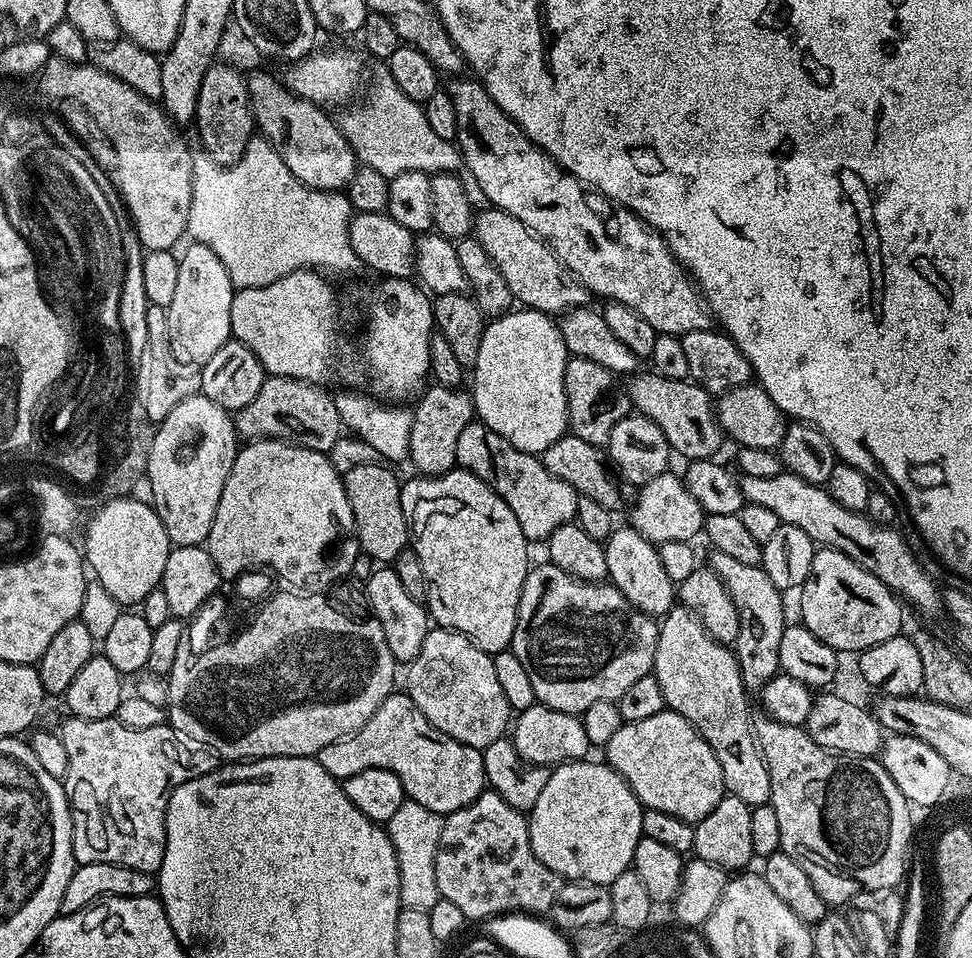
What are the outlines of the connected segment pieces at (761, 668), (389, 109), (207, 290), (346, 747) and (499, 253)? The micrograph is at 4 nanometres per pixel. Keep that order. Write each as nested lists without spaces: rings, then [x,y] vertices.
[[[713,551],[711,555],[710,567],[726,586],[740,615],[740,637],[736,639],[734,651],[740,664],[742,682],[745,689],[763,689],[764,684],[780,672],[780,643],[786,627],[781,589],[770,582],[761,566],[742,566],[742,562],[717,551]]]
[[[380,66],[376,72],[376,81],[363,93],[359,102],[347,109],[344,117],[339,117],[340,133],[354,150],[357,161],[370,170],[378,170],[378,174],[386,177],[397,176],[403,172],[454,172],[464,183],[469,194],[479,193],[478,182],[474,182],[474,174],[464,166],[460,150],[455,143],[446,138],[438,138],[426,122],[426,114],[421,105],[415,104],[394,82],[387,67]]]
[[[192,242],[189,248],[178,256],[178,283],[174,289],[174,298],[166,309],[168,322],[167,355],[173,356],[180,364],[196,364],[202,366],[214,358],[217,350],[222,350],[226,342],[233,339],[230,326],[230,306],[234,295],[234,285],[230,282],[230,274],[226,274],[226,266],[218,262],[218,256],[208,246]]]
[[[404,690],[393,691],[386,702],[382,702],[382,706],[378,706],[378,710],[374,710],[374,714],[354,734],[344,736],[338,742],[330,742],[330,746],[322,746],[318,759],[322,770],[341,782],[354,774],[362,774],[362,770],[390,770],[396,775],[398,782],[402,782],[407,799],[418,802],[418,806],[426,806],[426,810],[434,810],[443,817],[472,804],[474,798],[478,798],[486,790],[483,751],[439,732],[428,721],[426,714],[422,714],[422,710],[414,706]]]
[[[491,206],[485,209],[485,212],[475,213],[474,239],[480,243],[482,250],[486,250],[486,254],[490,254],[490,262],[494,262],[498,274],[506,278],[513,301],[520,303],[521,300],[525,309],[549,314],[563,314],[571,308],[582,308],[589,303],[590,293],[584,283],[561,264],[539,236],[502,209]]]

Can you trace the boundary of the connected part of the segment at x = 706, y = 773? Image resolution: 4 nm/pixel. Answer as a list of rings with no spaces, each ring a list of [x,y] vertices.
[[[671,710],[653,714],[649,720],[620,728],[618,734],[610,738],[606,752],[606,763],[627,782],[630,790],[634,790],[645,808],[662,810],[662,814],[674,814],[674,818],[682,818],[693,826],[702,818],[706,818],[706,814],[710,814],[710,810],[714,810],[714,806],[718,806],[718,802],[726,794],[722,770],[713,757],[710,746],[701,736],[696,735],[695,728]]]

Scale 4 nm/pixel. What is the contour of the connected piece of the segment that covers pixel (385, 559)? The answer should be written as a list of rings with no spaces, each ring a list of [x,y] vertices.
[[[383,463],[360,465],[343,475],[361,553],[384,566],[391,565],[410,544],[410,520],[406,515],[406,501],[400,496],[402,480],[388,468],[391,467]]]

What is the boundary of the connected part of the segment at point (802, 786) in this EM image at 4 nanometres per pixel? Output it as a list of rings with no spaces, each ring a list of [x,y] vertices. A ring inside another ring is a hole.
[[[760,714],[760,717],[755,717],[752,720],[752,731],[756,733],[756,743],[760,746],[760,752],[764,755],[764,761],[770,774],[770,794],[772,795],[770,803],[774,814],[778,814],[778,831],[782,834],[780,851],[790,854],[790,858],[794,858],[794,862],[798,862],[798,866],[802,866],[802,870],[806,870],[806,874],[810,874],[810,882],[814,882],[814,890],[818,890],[818,894],[822,894],[824,901],[830,906],[847,905],[863,892],[886,890],[887,888],[895,889],[900,886],[896,884],[902,883],[903,885],[906,873],[910,868],[907,860],[907,850],[909,849],[908,800],[902,794],[902,790],[898,790],[898,786],[894,786],[894,778],[890,778],[890,774],[884,769],[884,765],[880,763],[879,759],[841,759],[837,753],[827,752],[822,746],[818,746],[818,742],[814,742],[814,738],[810,738],[810,734],[803,727],[783,724],[767,714]]]

